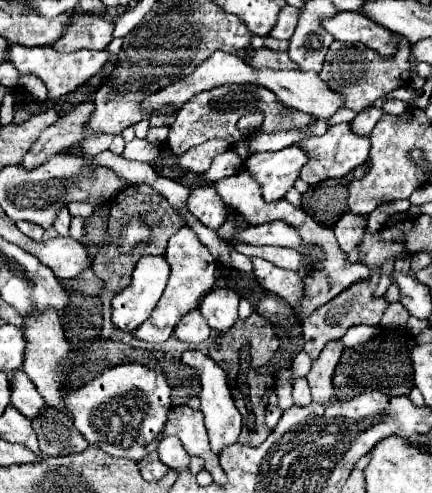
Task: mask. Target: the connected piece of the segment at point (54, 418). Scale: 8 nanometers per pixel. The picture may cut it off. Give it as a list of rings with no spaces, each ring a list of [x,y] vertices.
[[[48,407],[42,415],[32,419],[32,427],[44,455],[70,455],[88,447],[88,441],[74,429],[68,415],[56,411],[54,407]]]

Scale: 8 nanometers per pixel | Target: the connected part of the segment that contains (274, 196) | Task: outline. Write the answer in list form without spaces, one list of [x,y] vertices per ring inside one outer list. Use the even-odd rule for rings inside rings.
[[[290,145],[276,153],[254,153],[244,167],[258,179],[264,201],[278,201],[292,189],[306,161],[308,155],[304,155],[304,149]]]

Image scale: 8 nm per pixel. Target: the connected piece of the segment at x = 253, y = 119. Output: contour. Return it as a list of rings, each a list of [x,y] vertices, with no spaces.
[[[248,113],[248,115],[244,115],[244,117],[238,119],[236,127],[240,131],[256,131],[260,127],[260,123],[262,123],[262,115],[260,113]]]

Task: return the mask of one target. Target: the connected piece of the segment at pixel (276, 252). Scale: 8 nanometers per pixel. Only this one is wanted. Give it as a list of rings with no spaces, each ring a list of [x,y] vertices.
[[[244,245],[244,255],[254,259],[254,257],[262,257],[270,263],[274,263],[276,267],[282,269],[292,269],[292,271],[300,271],[302,267],[302,255],[298,251],[286,249],[286,247],[252,247],[252,245]]]

